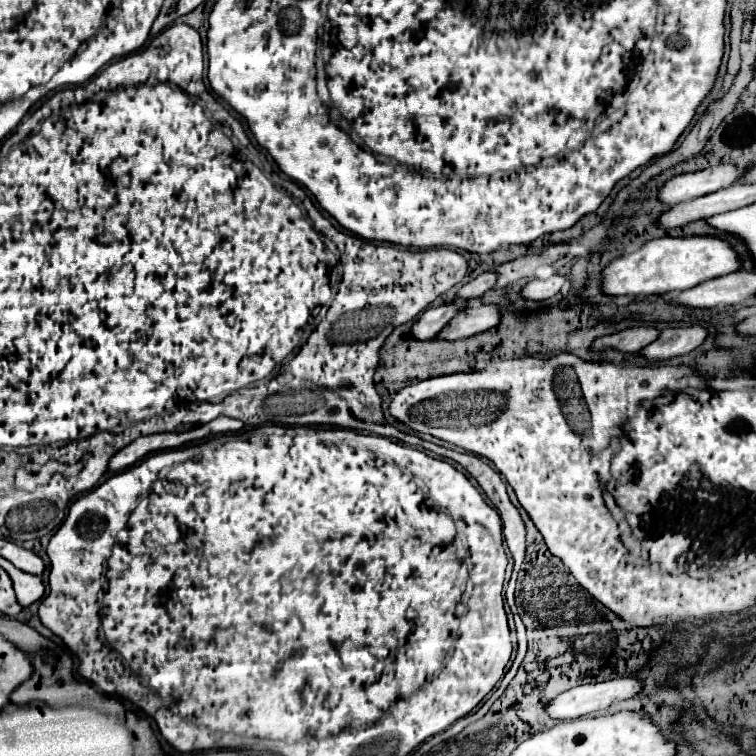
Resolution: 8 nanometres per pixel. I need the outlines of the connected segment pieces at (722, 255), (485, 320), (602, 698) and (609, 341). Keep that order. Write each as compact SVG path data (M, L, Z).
M663 236L647 242L633 254L613 260L603 272L603 290L613 296L661 296L675 290L689 290L701 282L725 276L739 268L739 254L731 242L719 236Z
M481 304L481 306L469 308L465 312L461 312L457 318L453 318L451 324L447 324L437 338L445 338L445 340L469 338L479 332L495 328L499 322L501 322L501 306L499 304Z
M613 678L599 684L581 684L549 702L547 712L551 718L571 720L609 708L615 702L639 696L643 682L639 678Z
M633 326L633 328L625 328L621 332L615 332L611 336L603 336L595 342L595 350L603 350L605 346L617 348L621 352L639 352L641 348L649 346L651 342L655 342L659 338L661 330L659 328L651 328L651 326Z

